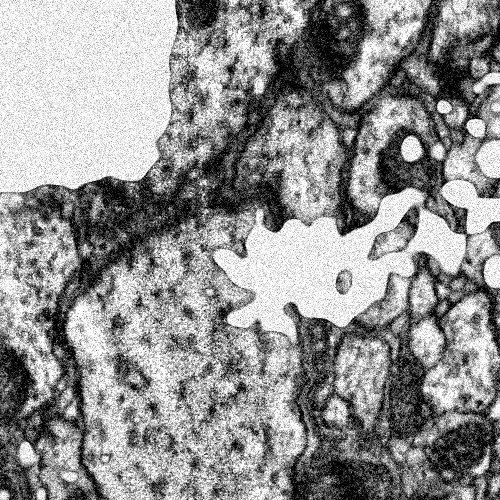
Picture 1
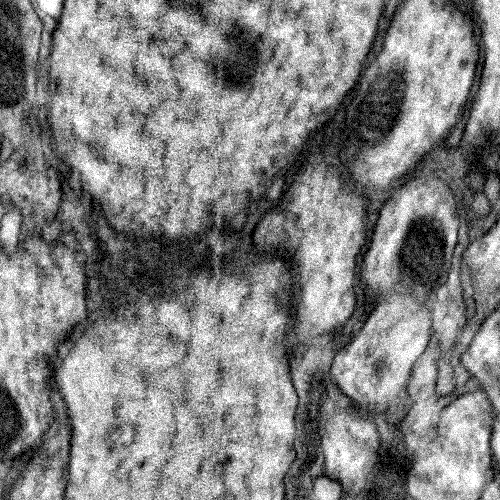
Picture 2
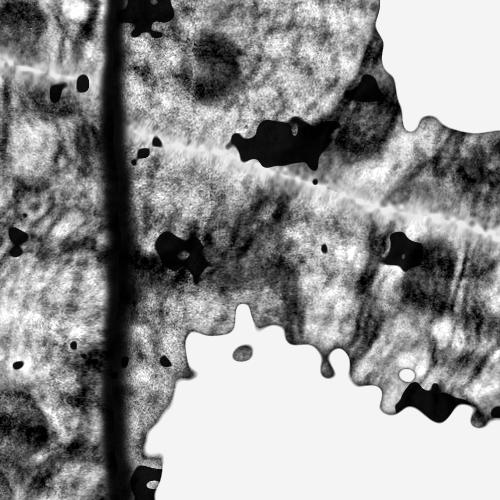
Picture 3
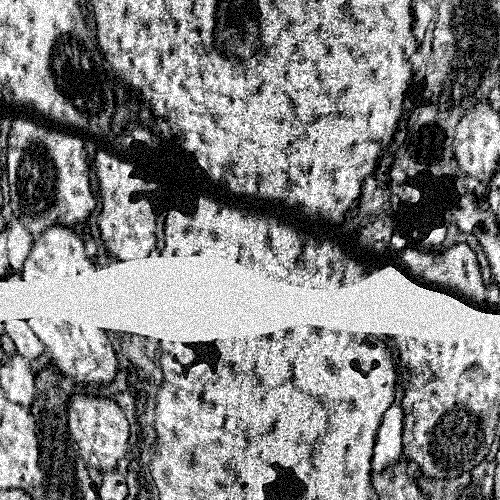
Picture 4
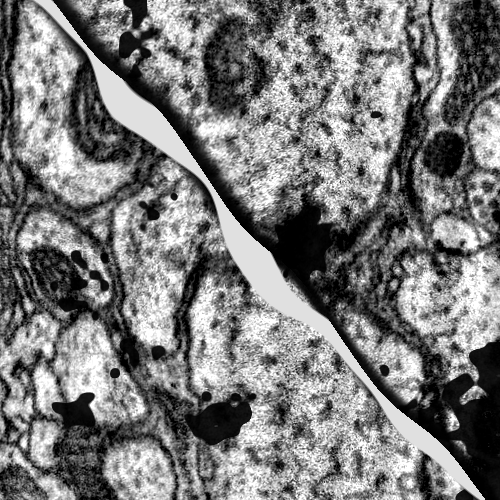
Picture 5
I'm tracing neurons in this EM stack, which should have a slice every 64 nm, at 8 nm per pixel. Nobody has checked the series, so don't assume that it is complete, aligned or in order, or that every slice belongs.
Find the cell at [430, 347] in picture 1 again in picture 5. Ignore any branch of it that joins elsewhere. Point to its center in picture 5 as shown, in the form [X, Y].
[42, 436]

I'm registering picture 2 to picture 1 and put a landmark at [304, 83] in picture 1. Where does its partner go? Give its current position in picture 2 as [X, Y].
[331, 163]

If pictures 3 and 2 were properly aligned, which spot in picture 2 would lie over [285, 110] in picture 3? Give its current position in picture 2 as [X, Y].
[303, 91]

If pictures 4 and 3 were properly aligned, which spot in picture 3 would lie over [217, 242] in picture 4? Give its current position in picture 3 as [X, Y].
[218, 322]

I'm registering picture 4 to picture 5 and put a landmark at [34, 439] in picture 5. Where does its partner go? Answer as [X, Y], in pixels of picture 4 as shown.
[4, 362]

